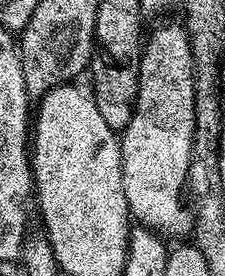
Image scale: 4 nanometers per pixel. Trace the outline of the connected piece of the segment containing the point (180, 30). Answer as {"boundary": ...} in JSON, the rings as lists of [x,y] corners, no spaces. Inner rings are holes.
{"boundary":[[[170,22],[167,26],[158,26],[151,32],[150,38],[145,43],[142,51],[142,63],[140,64],[140,72],[138,73],[138,99],[136,100],[136,108],[132,112],[132,120],[128,124],[126,130],[121,131],[120,141],[122,143],[122,179],[124,180],[124,196],[128,200],[128,208],[130,209],[131,219],[139,226],[146,226],[150,230],[155,230],[157,234],[165,236],[167,239],[178,238],[174,240],[182,240],[182,238],[191,233],[194,229],[194,219],[189,209],[182,207],[182,189],[186,186],[186,177],[190,174],[190,164],[192,166],[193,159],[193,128],[196,120],[196,112],[194,111],[194,62],[192,48],[190,47],[189,36],[186,34],[185,25]]]}

